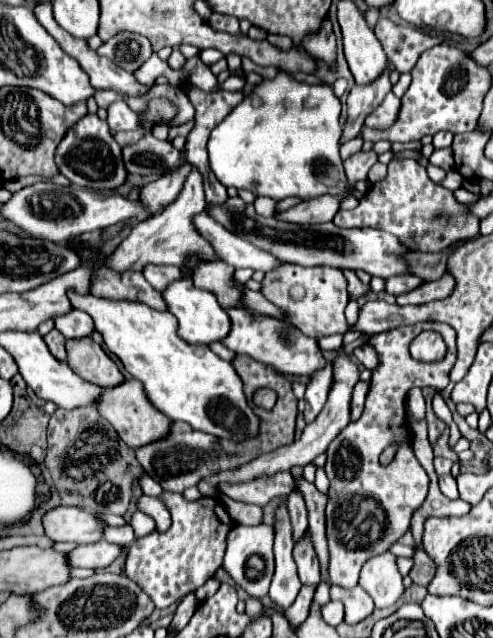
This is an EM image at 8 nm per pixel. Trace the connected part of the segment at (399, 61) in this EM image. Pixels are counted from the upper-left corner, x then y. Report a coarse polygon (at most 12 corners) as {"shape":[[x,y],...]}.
{"shape":[[379,18],[373,32],[389,62],[411,72],[425,50],[443,42],[415,26]]}

